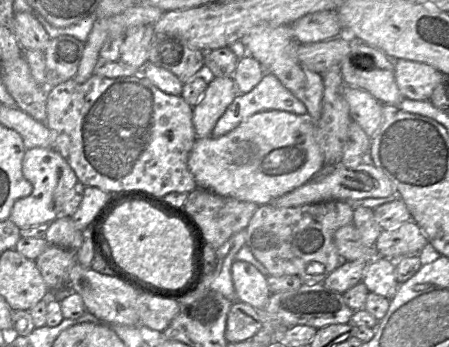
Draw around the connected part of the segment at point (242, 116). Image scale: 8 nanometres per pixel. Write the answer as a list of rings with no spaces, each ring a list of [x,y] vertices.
[[[265,72],[252,90],[235,96],[210,136],[218,138],[225,135],[251,115],[267,110],[280,110],[297,115],[307,113],[305,105],[286,89],[277,77]]]

